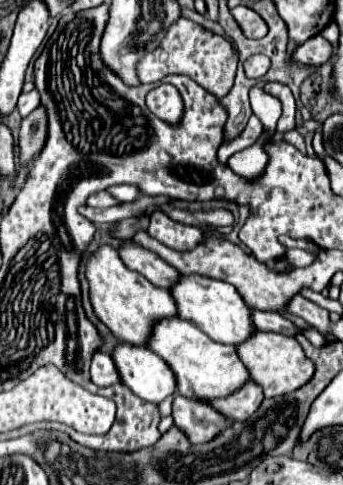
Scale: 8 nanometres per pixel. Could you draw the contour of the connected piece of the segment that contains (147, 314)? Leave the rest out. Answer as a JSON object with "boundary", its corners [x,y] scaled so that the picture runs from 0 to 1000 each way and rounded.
{"boundary":[[[289,507],[271,524],[259,524],[248,544],[248,573],[259,581],[259,619],[277,652],[329,685],[341,701],[429,709],[429,693],[440,693],[452,660],[516,652],[516,631],[493,598],[458,594],[429,573],[364,553],[329,507]]]}

